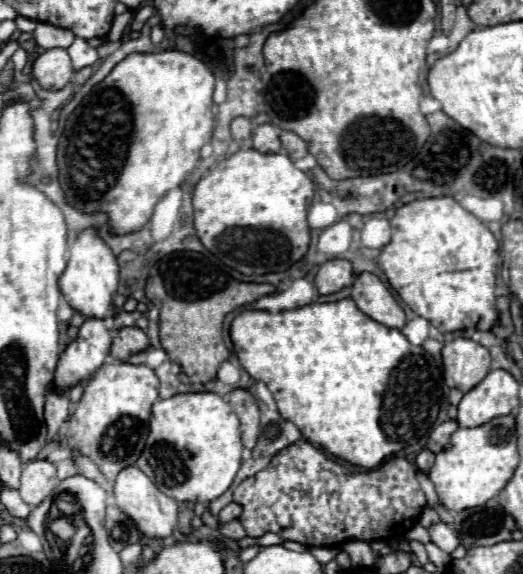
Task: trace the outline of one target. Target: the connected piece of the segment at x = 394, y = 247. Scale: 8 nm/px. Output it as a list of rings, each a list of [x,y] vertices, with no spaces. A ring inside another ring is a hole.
[[[420,198],[410,204],[404,204],[396,210],[392,224],[392,240],[382,248],[378,266],[386,274],[390,286],[398,296],[422,318],[430,320],[440,332],[466,330],[470,326],[478,330],[490,330],[498,318],[496,312],[496,266],[500,260],[498,240],[474,214],[464,210],[454,198]]]

